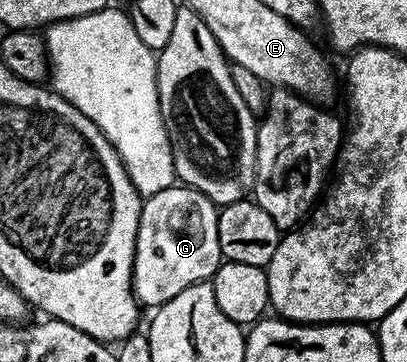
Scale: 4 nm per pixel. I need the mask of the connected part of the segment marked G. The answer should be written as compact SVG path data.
M173 186L143 201L132 263L132 293L145 309L155 310L170 302L186 286L211 281L221 263L218 208L206 194Z

